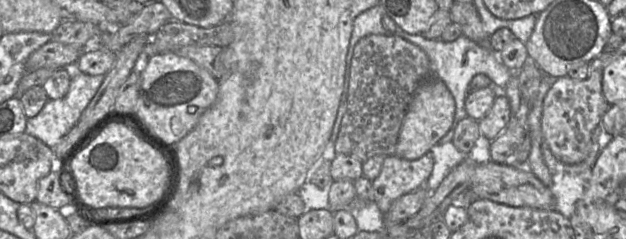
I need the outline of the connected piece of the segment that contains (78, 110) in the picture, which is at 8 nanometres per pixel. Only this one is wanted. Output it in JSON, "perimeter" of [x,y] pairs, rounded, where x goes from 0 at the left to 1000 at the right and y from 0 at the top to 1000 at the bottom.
{"perimeter":[[[113,285],[113,339],[109,389],[96,414],[77,414],[65,464],[51,494],[43,494],[40,556],[65,586],[77,615],[88,615],[96,582],[105,565],[125,510],[131,469],[137,456],[155,389],[166,335],[166,314],[141,314]]]}

